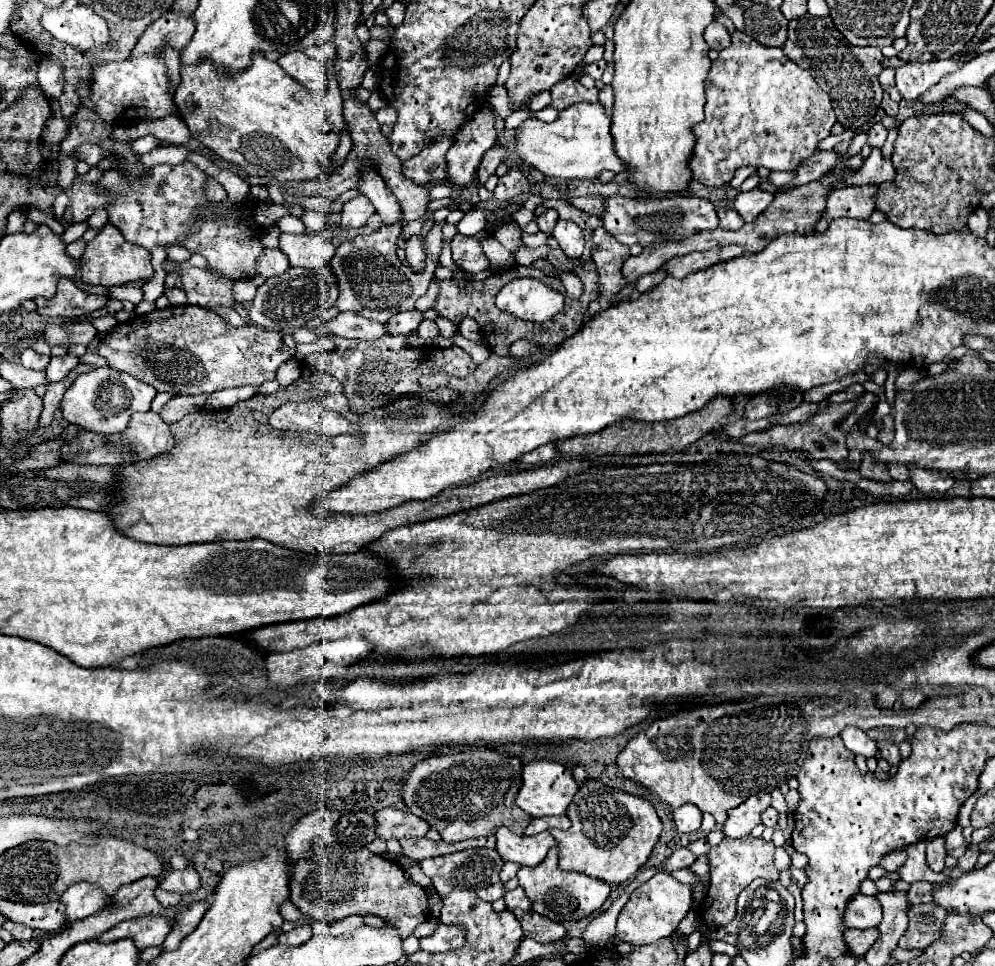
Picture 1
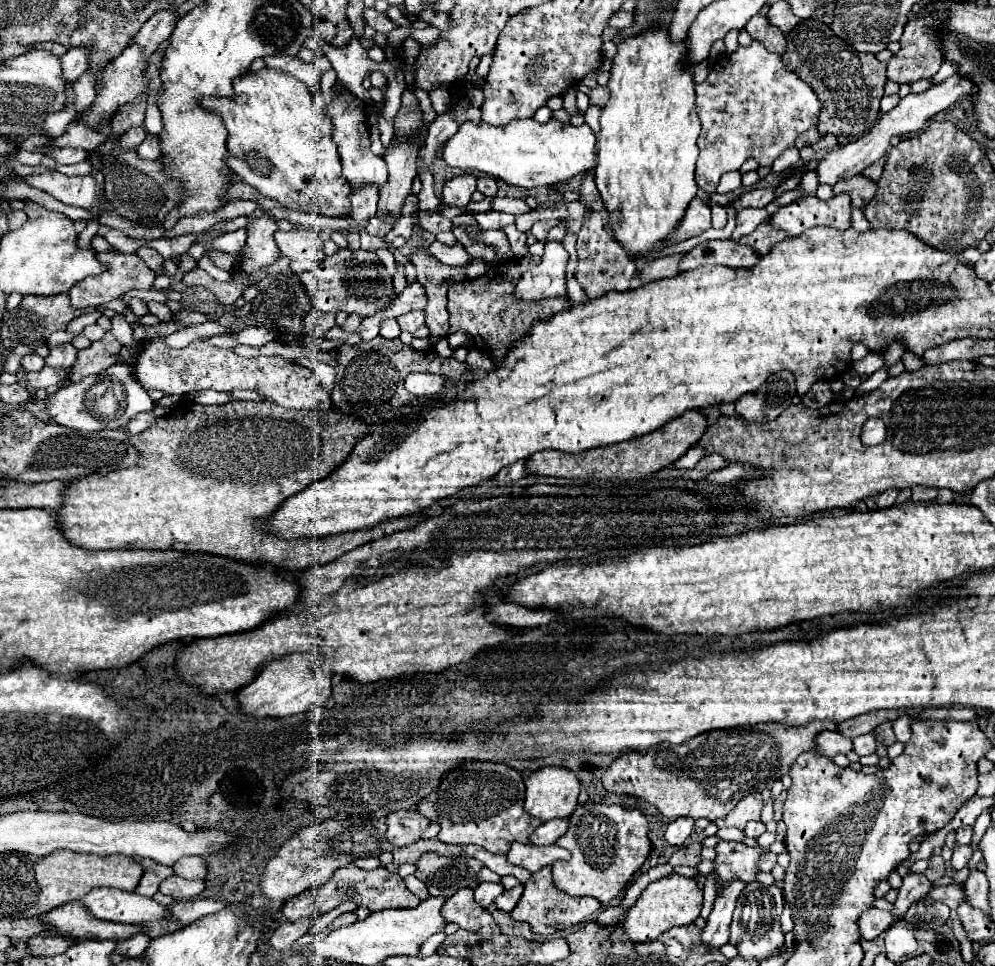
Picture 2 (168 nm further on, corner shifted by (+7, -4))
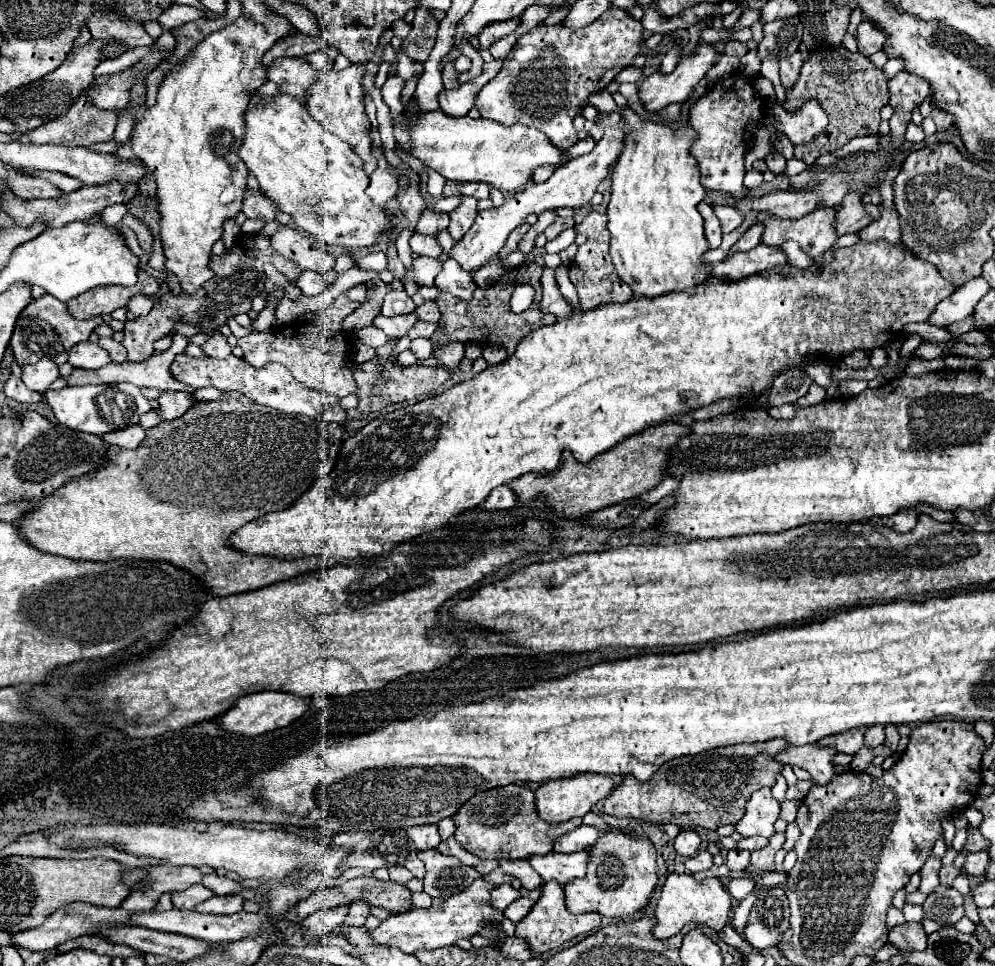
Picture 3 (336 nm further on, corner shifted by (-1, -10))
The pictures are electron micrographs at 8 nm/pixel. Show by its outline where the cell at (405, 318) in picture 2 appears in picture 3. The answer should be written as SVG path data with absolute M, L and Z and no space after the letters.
M415 322L415 326L407 332L407 336L411 338L411 340L415 340L415 338L431 338L433 336L433 332L437 330L437 324L431 324L431 322Z

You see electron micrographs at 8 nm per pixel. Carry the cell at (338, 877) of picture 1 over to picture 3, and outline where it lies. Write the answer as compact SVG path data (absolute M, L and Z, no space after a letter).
M361 876L361 878L355 878L355 880L347 880L339 886L321 888L321 890L313 892L311 896L307 896L305 900L299 900L299 904L295 904L295 912L301 918L307 918L313 912L319 912L319 910L325 910L325 908L335 908L335 906L341 906L341 904L349 906L355 900L367 900L371 906L385 908L389 912L405 912L405 910L411 908L411 892L405 886L401 886L397 882L381 882L375 876Z

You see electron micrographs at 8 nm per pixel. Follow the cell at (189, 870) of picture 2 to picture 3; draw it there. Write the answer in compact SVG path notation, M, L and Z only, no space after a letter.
M207 874L203 876L203 886L213 890L217 896L229 896L229 894L239 894L245 888L239 882L233 882L225 876L217 876L217 874Z

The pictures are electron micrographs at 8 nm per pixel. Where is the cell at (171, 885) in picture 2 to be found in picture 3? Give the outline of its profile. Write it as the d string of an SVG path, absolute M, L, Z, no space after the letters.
M197 884L193 888L181 890L181 892L173 892L173 904L179 910L195 910L195 906L207 898L211 898L213 892L203 888L203 884Z

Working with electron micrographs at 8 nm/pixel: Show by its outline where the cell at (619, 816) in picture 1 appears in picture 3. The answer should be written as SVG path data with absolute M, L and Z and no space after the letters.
M609 832L603 834L589 852L593 852L593 860L589 862L587 876L571 880L565 886L569 912L597 912L607 918L625 918L647 906L657 886L657 854L649 838L633 838L627 832Z

